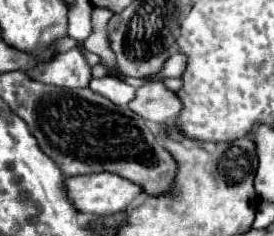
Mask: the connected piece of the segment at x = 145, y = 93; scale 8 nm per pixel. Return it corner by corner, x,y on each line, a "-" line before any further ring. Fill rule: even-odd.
152,82
138,88
136,98
128,106
144,120
154,120
160,124
164,124
164,118
168,122
174,120
178,112
182,112
182,100
178,100
176,92
168,90
160,82

